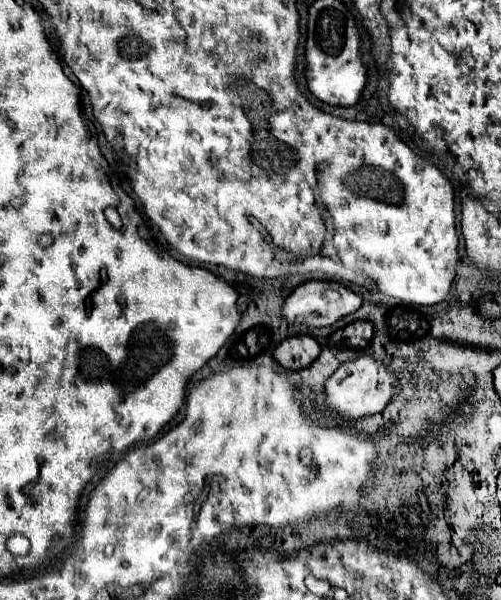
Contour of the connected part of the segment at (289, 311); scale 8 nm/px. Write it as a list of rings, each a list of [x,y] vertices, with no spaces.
[[[307,281],[299,285],[283,303],[281,315],[283,321],[293,325],[293,323],[303,323],[309,327],[327,327],[333,325],[337,319],[357,311],[361,307],[361,297],[347,287],[335,283],[335,281]]]

